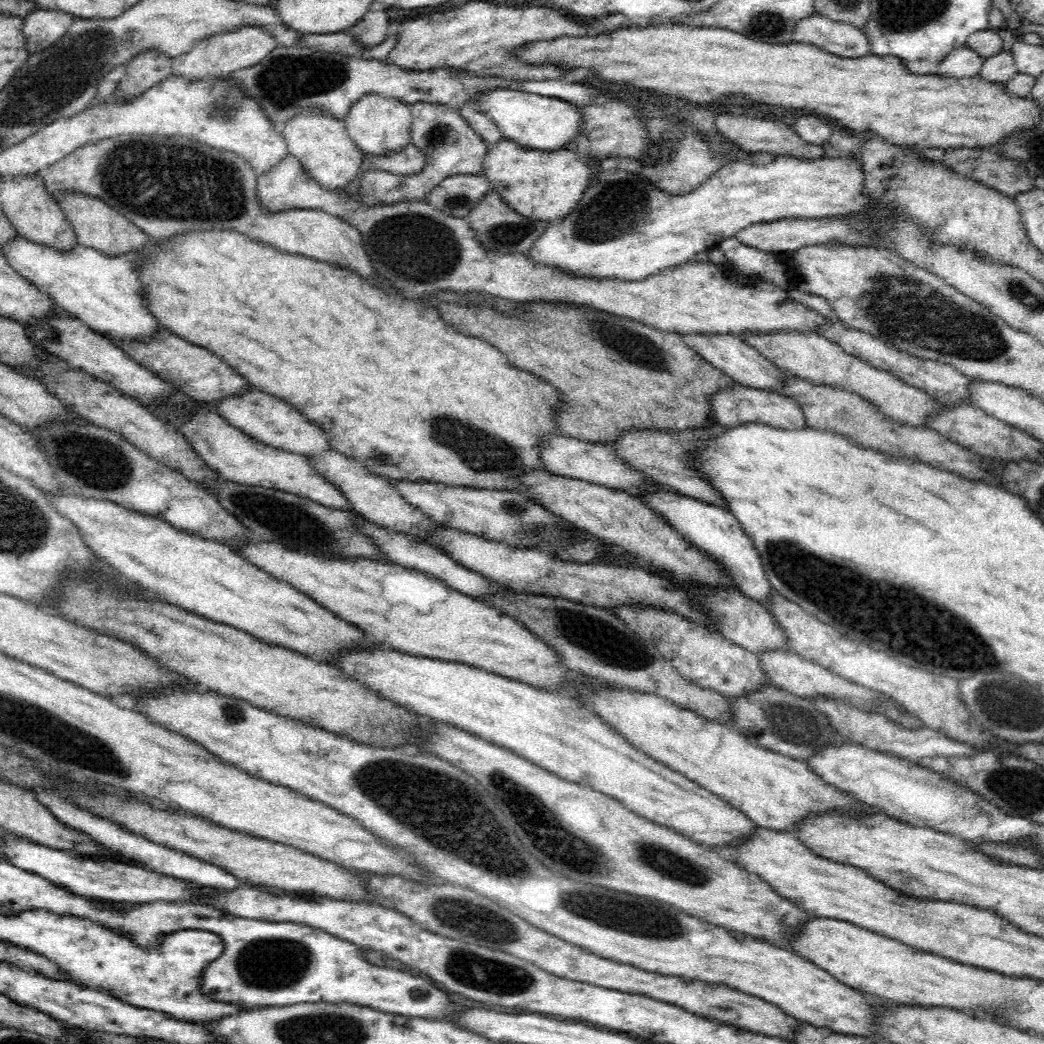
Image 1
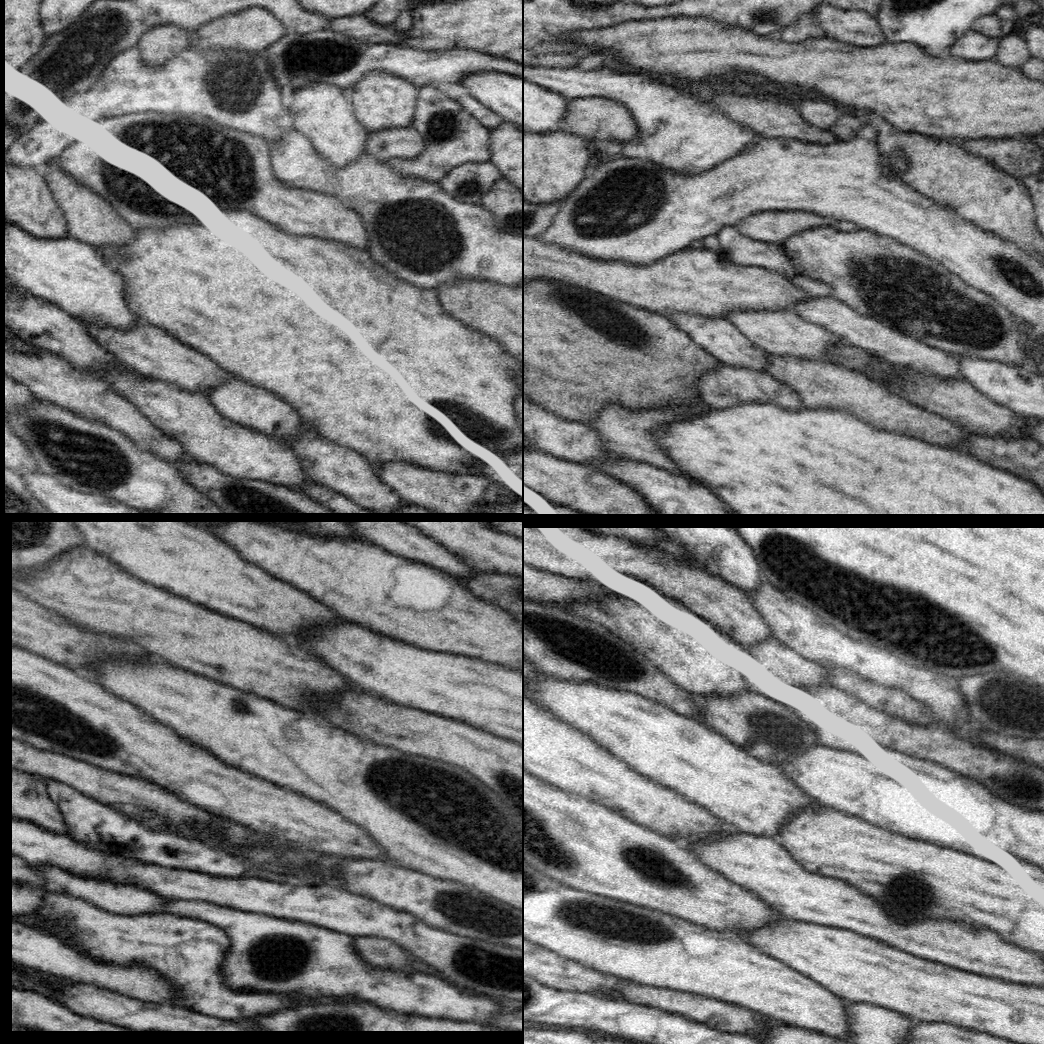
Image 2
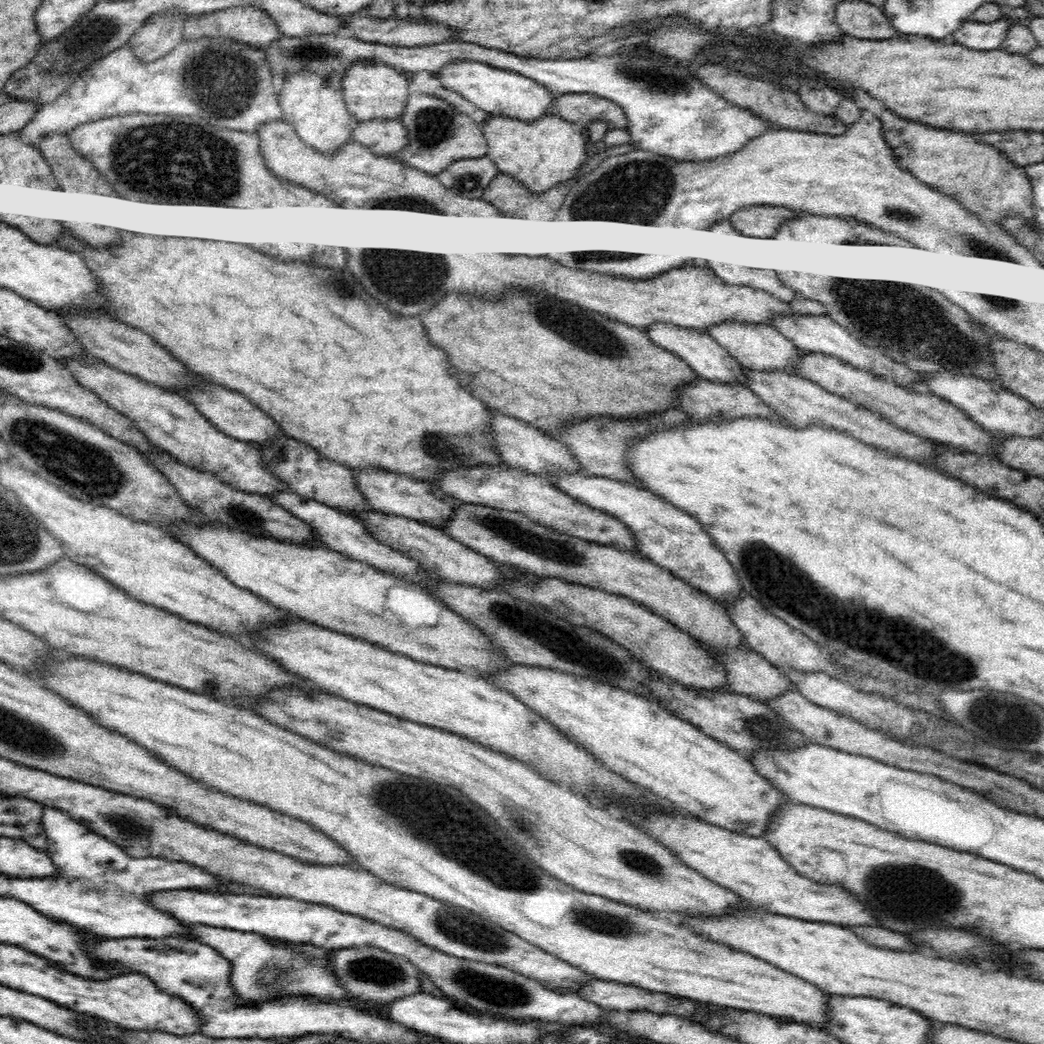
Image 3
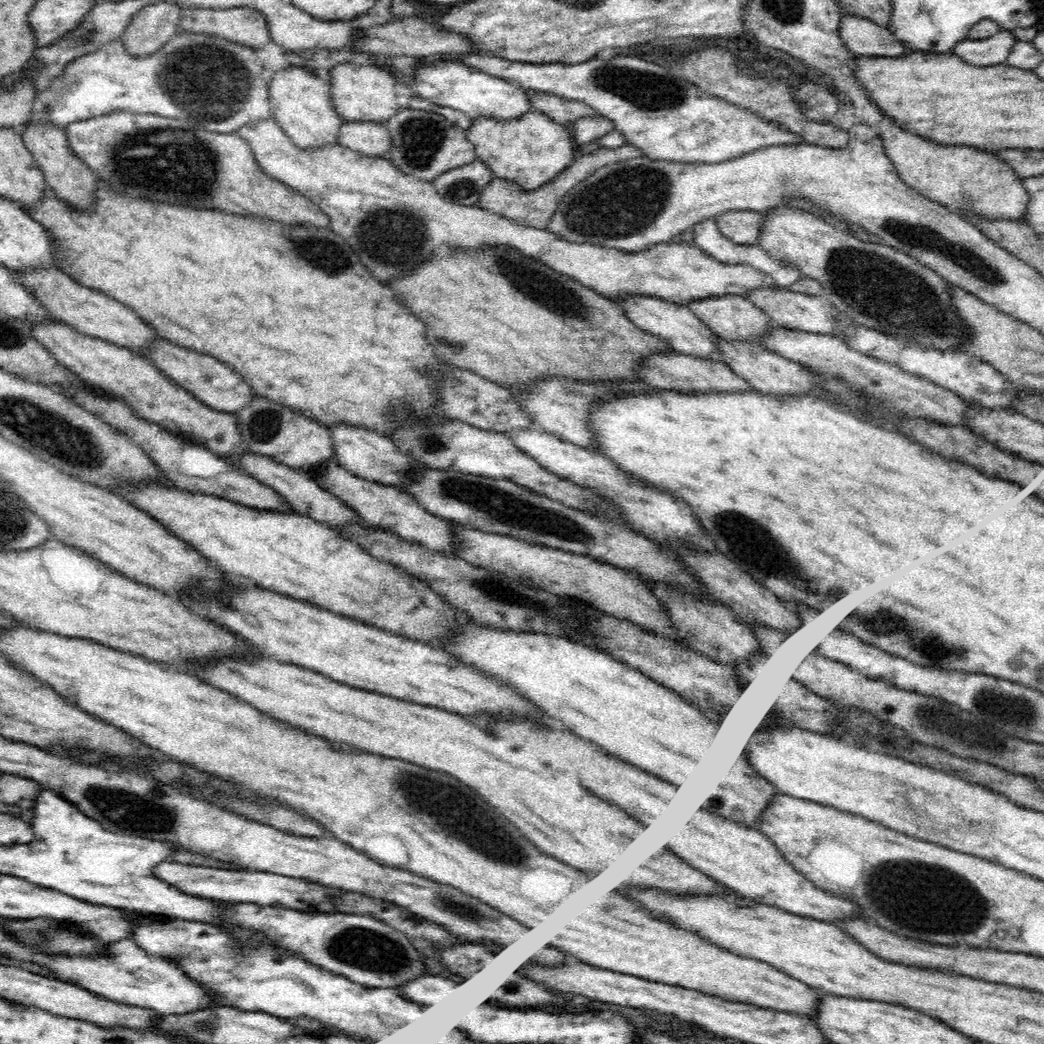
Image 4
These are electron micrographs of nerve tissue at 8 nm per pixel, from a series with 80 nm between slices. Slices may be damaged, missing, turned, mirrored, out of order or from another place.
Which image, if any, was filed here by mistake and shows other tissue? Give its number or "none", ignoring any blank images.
none

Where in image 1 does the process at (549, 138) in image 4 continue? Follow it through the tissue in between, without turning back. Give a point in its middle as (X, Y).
(543, 185)

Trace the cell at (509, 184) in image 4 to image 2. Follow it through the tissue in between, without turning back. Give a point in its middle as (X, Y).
(514, 213)

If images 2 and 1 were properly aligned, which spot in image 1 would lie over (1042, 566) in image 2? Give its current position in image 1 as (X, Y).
(1035, 567)

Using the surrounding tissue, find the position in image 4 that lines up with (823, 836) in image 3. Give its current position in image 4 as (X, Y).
(833, 834)

